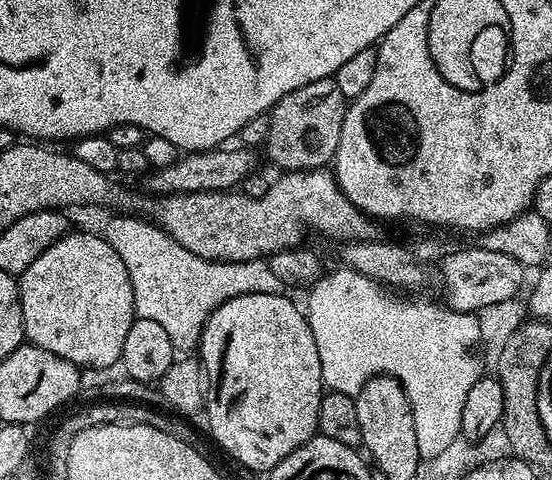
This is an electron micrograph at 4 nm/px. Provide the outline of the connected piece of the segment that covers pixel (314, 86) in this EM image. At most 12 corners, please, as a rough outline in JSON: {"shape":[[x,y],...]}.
{"shape":[[332,78],[270,109],[264,152],[282,172],[326,168],[348,102]]}

